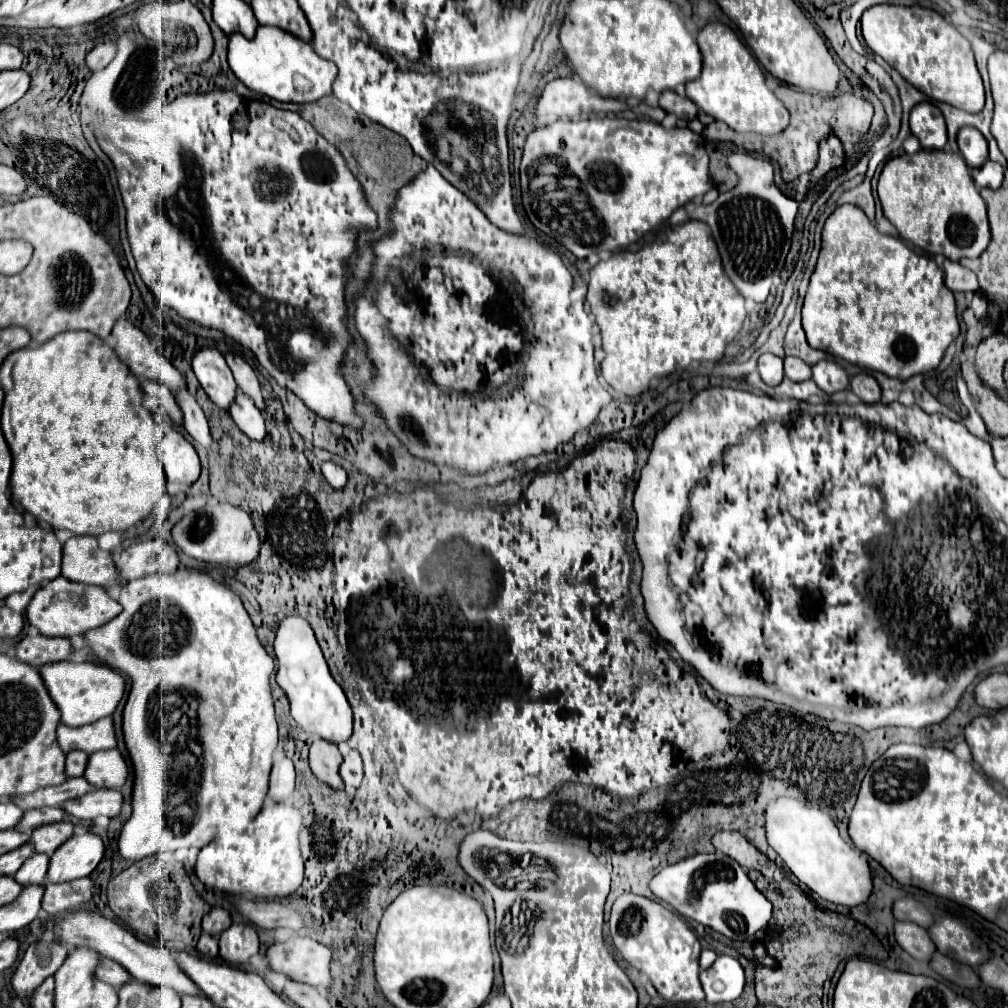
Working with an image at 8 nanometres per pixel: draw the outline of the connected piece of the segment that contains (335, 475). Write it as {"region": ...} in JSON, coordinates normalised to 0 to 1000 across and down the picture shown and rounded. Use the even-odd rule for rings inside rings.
{"region":[[[321,458],[319,460],[319,470],[321,470],[321,474],[325,476],[327,482],[341,484],[341,480],[343,480],[343,466],[339,462],[335,462],[331,458]]]}

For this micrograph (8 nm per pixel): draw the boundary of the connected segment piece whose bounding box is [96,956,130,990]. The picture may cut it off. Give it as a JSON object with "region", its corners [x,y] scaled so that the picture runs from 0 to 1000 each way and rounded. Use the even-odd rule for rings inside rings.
{"region":[[[99,948],[99,958],[95,960],[95,966],[99,972],[111,976],[115,982],[119,980],[119,976],[125,976],[129,972],[129,966],[121,958],[113,956],[111,952],[103,952],[103,948]]]}

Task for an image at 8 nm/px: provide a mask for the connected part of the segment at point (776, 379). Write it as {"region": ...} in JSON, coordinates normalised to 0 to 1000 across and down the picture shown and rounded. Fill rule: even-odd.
{"region":[[[756,351],[752,355],[752,369],[756,373],[756,377],[762,383],[772,383],[776,373],[778,373],[778,361],[776,355],[768,353],[768,351]]]}

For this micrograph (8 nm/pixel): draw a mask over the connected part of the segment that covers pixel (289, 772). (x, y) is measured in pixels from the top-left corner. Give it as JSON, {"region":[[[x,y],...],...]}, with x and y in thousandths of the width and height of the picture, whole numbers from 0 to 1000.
{"region":[[[280,750],[280,754],[272,754],[266,792],[272,796],[284,794],[292,784],[292,772],[294,772],[294,764],[292,764],[292,758],[288,752]]]}

